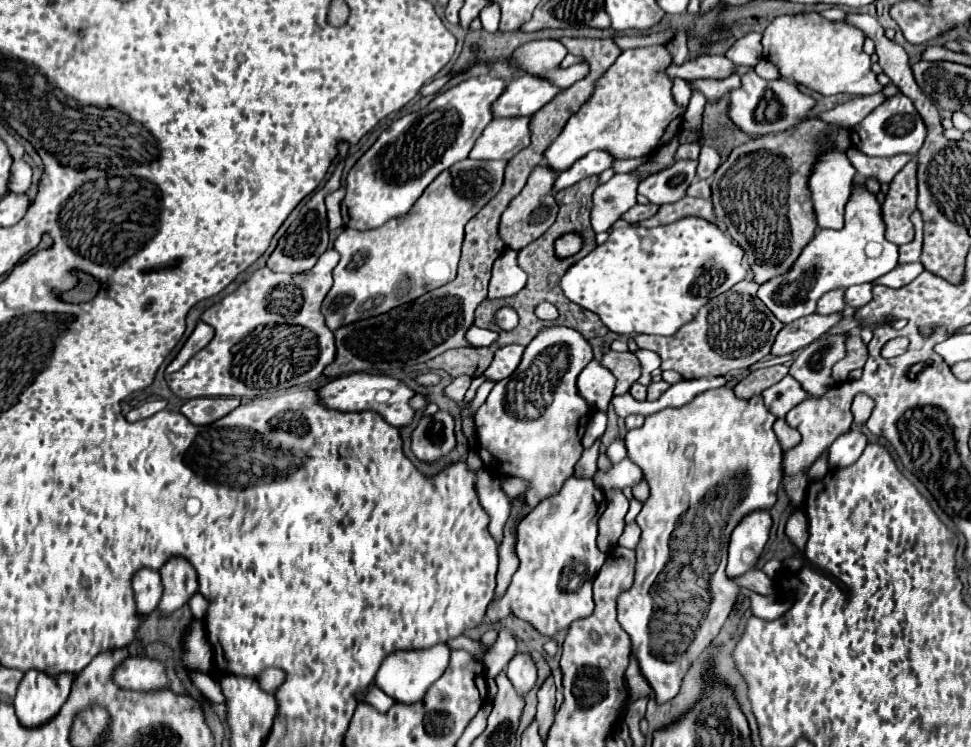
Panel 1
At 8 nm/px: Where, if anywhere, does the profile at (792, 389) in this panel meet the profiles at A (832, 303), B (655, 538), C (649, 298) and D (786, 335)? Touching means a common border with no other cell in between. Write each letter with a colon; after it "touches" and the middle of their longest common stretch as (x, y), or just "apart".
A: apart
B: touches (766, 406)
C: apart
D: apart

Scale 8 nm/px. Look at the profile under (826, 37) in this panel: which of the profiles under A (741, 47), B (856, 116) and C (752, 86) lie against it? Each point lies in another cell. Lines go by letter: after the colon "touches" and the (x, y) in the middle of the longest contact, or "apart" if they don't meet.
A: touches (762, 45)
B: touches (864, 95)
C: touches (789, 79)

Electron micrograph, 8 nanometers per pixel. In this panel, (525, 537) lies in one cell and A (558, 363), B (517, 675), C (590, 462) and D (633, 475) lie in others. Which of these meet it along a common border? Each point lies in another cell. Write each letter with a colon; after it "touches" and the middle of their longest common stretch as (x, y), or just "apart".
A: touches (517, 567)
B: apart
C: touches (582, 476)
D: touches (598, 486)

